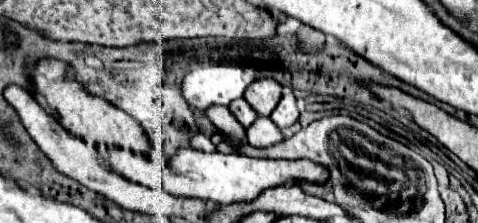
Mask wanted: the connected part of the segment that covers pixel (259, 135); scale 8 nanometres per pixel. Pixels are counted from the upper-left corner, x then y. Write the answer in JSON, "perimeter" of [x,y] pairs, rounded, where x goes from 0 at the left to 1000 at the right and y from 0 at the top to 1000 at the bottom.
{"perimeter":[[[542,520],[517,574],[517,637],[533,664],[563,664],[571,646],[584,646],[588,628],[596,628],[596,601],[567,547],[567,529]]]}

